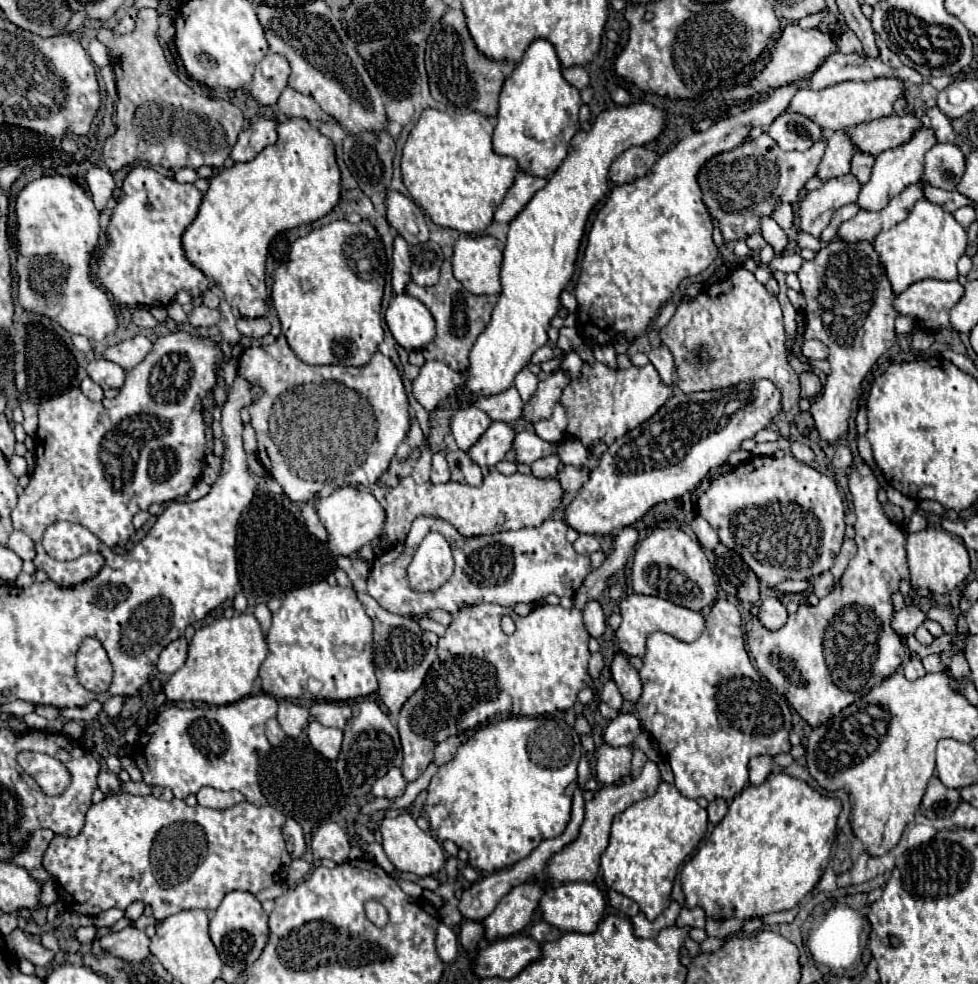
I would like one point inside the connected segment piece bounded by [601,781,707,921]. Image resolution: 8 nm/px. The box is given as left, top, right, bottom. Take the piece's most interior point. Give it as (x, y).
(649, 840)

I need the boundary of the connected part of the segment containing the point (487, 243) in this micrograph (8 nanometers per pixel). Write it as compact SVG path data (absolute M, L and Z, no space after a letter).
M477 235L461 237L455 243L451 257L453 273L463 287L475 295L499 295L501 293L501 261L503 243L497 237Z

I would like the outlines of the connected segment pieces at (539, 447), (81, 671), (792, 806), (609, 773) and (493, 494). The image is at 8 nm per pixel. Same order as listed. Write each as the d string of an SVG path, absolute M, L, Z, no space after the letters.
M517 433L515 441L513 441L513 449L517 453L517 461L519 463L527 463L531 465L533 461L547 457L547 455L555 455L557 453L557 443L549 443L539 439L535 433Z
M85 639L83 645L79 647L77 677L79 677L79 683L93 693L105 693L109 689L113 669L105 649L97 639Z
M771 773L769 779L759 787L747 785L731 801L725 819L713 829L713 833L697 849L697 853L683 865L681 889L685 907L701 907L705 911L705 917L715 921L753 919L767 913L793 909L813 891L827 869L839 813L841 803L837 799L819 795L807 783L783 773Z
M601 745L595 753L595 777L603 785L613 785L621 777L629 775L631 769L631 749L629 747L609 747Z
M489 469L479 487L455 481L443 485L435 485L429 481L415 483L411 477L405 477L399 481L395 489L387 493L389 507L387 507L385 533L387 539L393 543L403 541L411 529L413 519L419 515L441 517L449 521L465 537L499 533L505 529L539 527L561 505L559 503L561 499L563 499L563 487L559 485L557 479L539 479L535 475L521 475L521 473L501 475L495 469Z

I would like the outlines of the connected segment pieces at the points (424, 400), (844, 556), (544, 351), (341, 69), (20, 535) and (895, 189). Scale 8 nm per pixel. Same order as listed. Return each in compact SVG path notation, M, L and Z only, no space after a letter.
M425 361L419 377L413 381L413 397L427 409L433 411L441 405L457 385L463 383L463 377L449 369L441 361Z
M845 539L841 551L837 553L835 563L833 563L833 567L831 567L831 573L835 575L835 579L839 579L839 577L843 575L843 571L847 569L847 563L855 557L855 553L857 553L857 545L855 545L855 541L853 541L853 539Z
M545 345L545 347L541 347L541 349L537 349L537 351L533 353L533 357L531 357L531 363L535 363L535 365L541 365L541 363L545 363L545 361L551 361L551 359L555 359L555 353L553 353L553 349L551 349L549 345Z
M311 1L299 7L255 7L259 23L263 25L269 49L287 57L291 65L289 87L309 95L317 105L341 121L349 133L359 133L361 129L383 131L387 127L385 107L379 89L367 75L361 55L355 51L349 35L341 29L339 19L325 1Z
M13 531L9 535L9 541L7 541L7 547L11 551L15 551L23 561L31 561L35 557L35 545L33 545L33 539L29 535L25 535L23 531Z
M919 127L911 139L899 147L893 147L893 149L887 149L883 151L877 159L875 159L875 165L873 165L873 173L871 173L871 179L869 183L865 183L861 187L861 193L859 193L859 207L861 209L869 209L869 211L879 211L887 205L887 201L893 197L893 195L899 195L905 187L909 185L915 185L921 181L923 177L923 155L927 149L931 149L933 145L937 143L935 139L935 129L931 127Z

